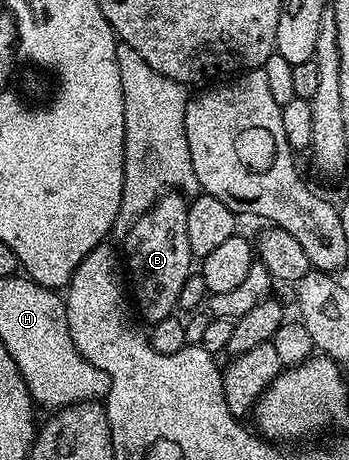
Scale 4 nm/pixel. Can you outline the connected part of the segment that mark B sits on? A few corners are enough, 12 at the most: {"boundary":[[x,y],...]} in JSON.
{"boundary":[[164,193],[123,238],[142,322],[174,316],[189,201]]}

